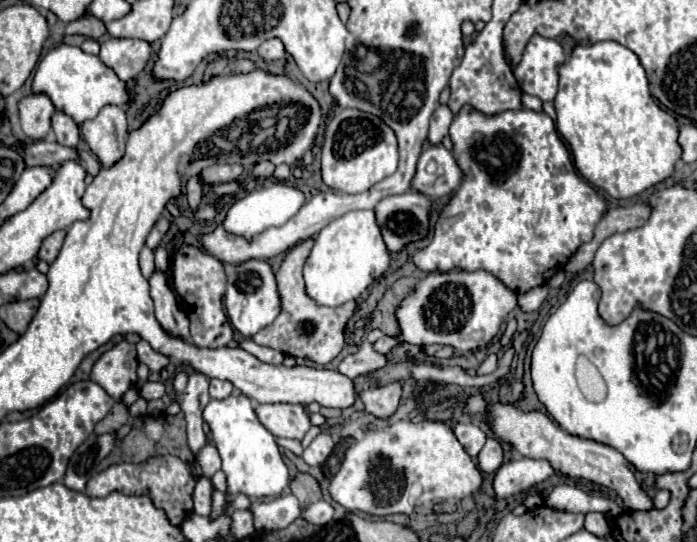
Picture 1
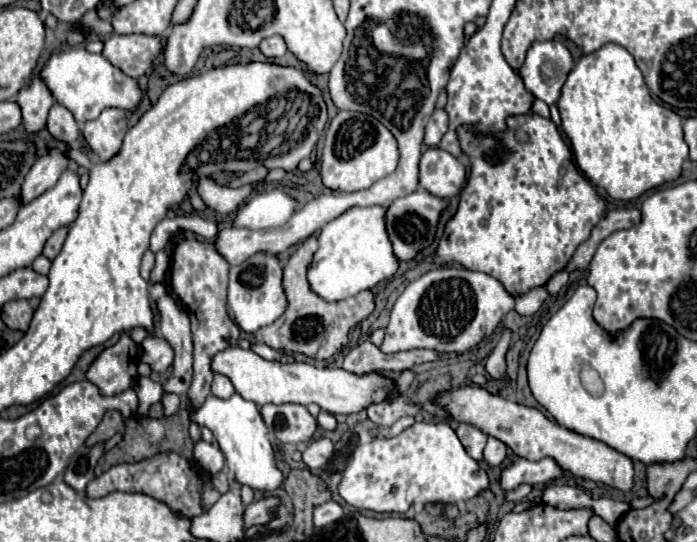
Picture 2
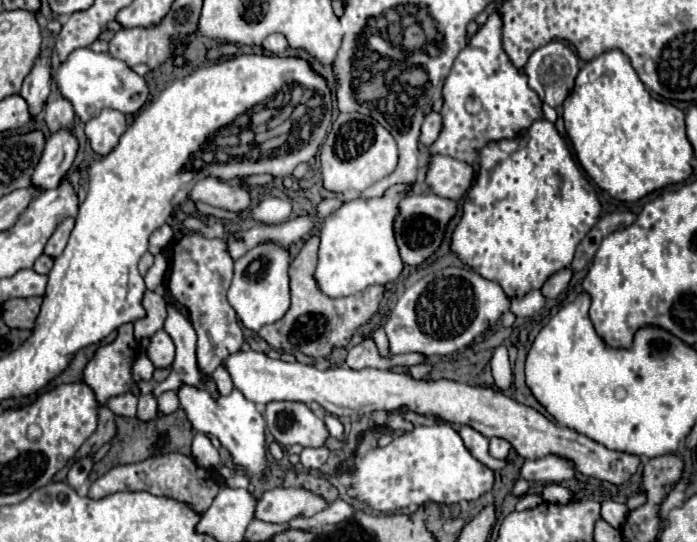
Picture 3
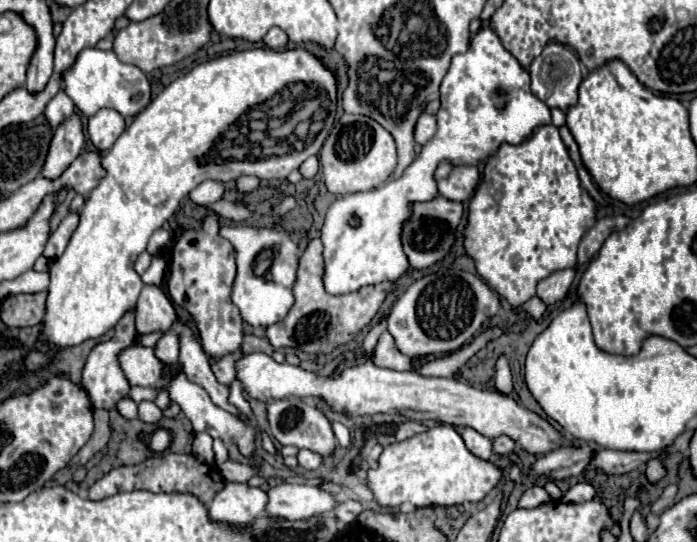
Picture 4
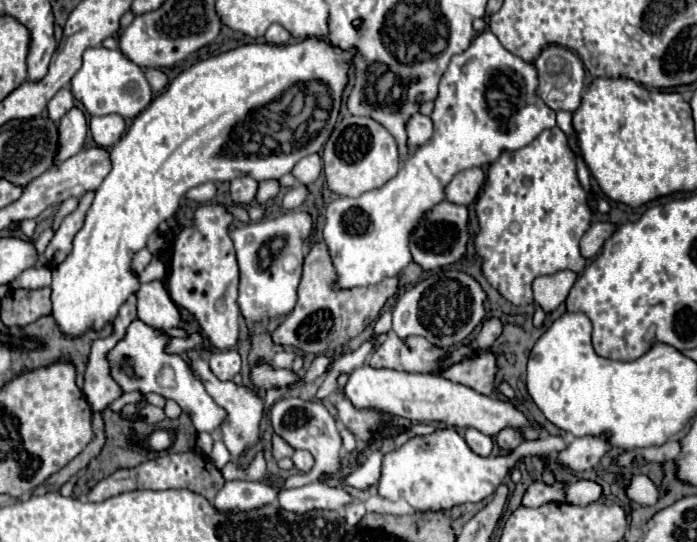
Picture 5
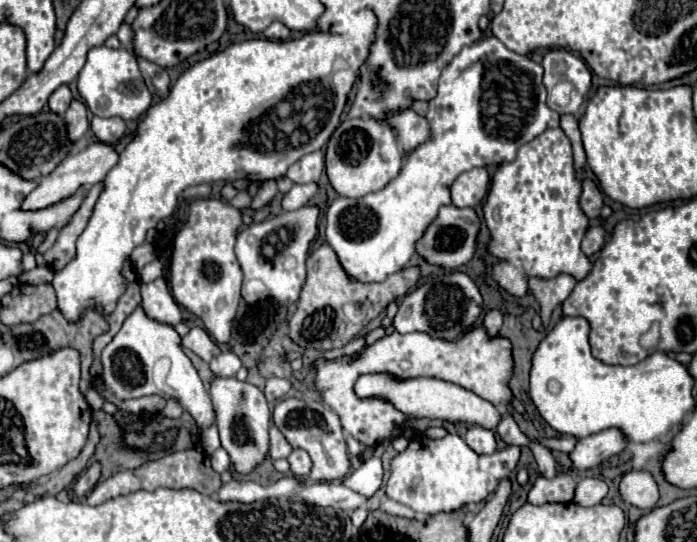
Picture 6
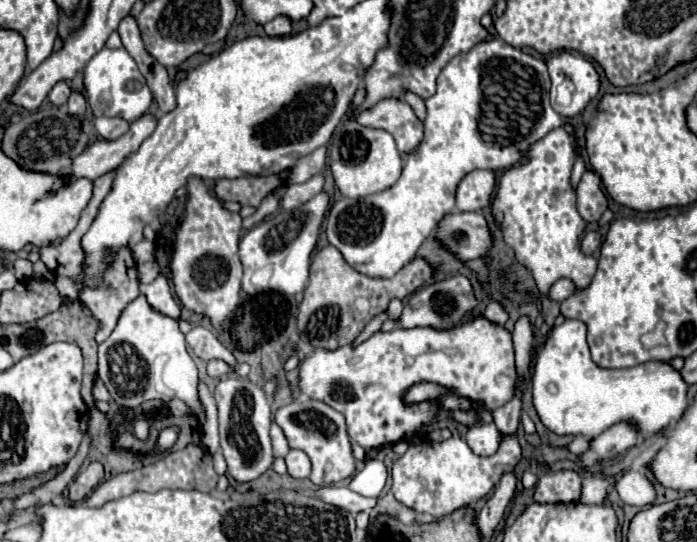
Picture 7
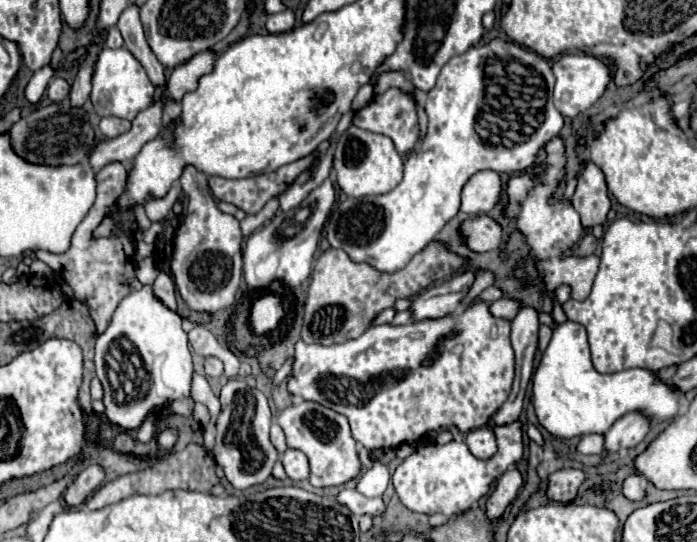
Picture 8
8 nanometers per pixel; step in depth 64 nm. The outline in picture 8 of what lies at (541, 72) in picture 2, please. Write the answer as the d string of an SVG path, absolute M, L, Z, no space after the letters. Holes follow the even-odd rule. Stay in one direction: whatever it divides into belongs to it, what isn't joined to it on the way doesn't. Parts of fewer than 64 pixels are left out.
M564 54L554 62L552 70L554 70L554 76L556 76L554 104L564 116L570 116L570 118L584 114L604 94L606 86L612 80L610 66L602 58L596 58L596 56L590 56L590 54ZM564 94L568 94L568 100L562 100Z

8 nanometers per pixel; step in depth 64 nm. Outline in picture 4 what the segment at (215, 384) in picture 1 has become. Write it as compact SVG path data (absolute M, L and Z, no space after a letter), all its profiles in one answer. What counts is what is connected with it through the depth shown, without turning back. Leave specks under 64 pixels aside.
M234 352L232 356L224 356L224 360L212 360L212 372L222 384L230 384L236 378L236 360L240 360L240 352Z

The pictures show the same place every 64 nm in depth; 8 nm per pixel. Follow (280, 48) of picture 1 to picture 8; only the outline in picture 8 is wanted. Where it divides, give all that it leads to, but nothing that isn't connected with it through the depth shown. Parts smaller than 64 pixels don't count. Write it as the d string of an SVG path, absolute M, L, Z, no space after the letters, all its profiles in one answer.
M288 8L288 10L284 10L284 12L272 14L272 16L268 18L268 22L266 22L266 28L268 28L268 32L272 32L272 34L280 34L280 32L292 30L294 24L296 24L296 14L294 14L294 10Z

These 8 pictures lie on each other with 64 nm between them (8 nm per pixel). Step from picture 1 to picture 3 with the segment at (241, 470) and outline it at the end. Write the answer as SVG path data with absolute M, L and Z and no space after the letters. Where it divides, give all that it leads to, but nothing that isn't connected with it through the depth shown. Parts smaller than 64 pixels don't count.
M182 384L176 394L178 394L180 406L184 408L194 430L214 434L220 440L220 444L230 450L236 466L246 468L248 472L252 472L254 478L264 476L264 470L266 470L264 426L266 426L266 422L264 422L260 410L256 408L256 404L246 400L238 388L234 388L232 394L222 396L218 400L214 400L208 390L202 390L202 388L196 388L190 384Z

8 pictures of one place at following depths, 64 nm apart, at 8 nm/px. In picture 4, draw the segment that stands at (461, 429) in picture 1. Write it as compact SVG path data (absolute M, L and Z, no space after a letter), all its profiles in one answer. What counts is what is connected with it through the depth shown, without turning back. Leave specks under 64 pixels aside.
M464 428L462 430L462 438L468 446L468 450L472 454L476 454L482 460L490 460L492 458L492 440L482 436L480 432L476 432L474 428Z

